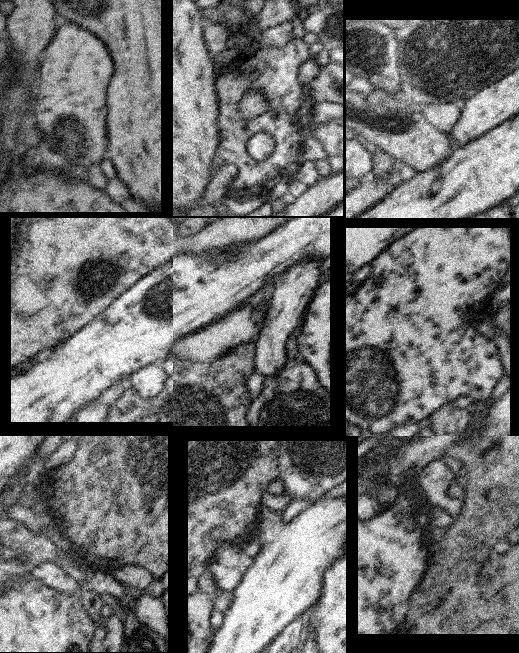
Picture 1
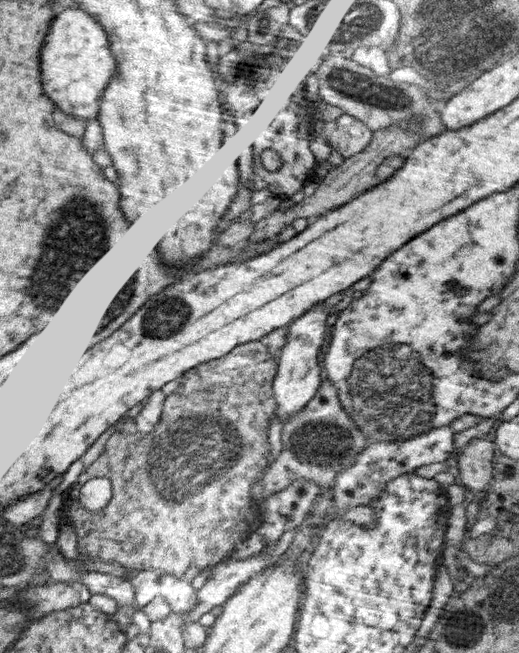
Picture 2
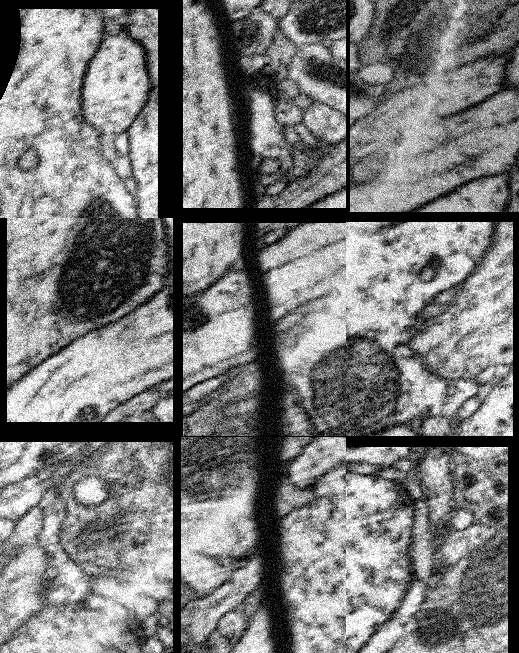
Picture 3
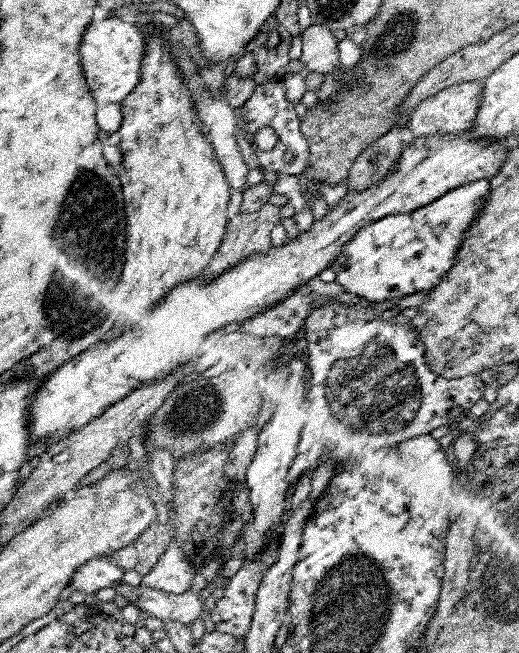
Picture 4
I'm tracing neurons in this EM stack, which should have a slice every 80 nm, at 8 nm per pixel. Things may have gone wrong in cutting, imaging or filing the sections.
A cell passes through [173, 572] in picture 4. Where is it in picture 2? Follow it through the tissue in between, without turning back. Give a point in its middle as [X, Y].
[178, 594]

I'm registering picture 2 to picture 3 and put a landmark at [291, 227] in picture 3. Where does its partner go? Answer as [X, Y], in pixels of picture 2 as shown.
[315, 220]

